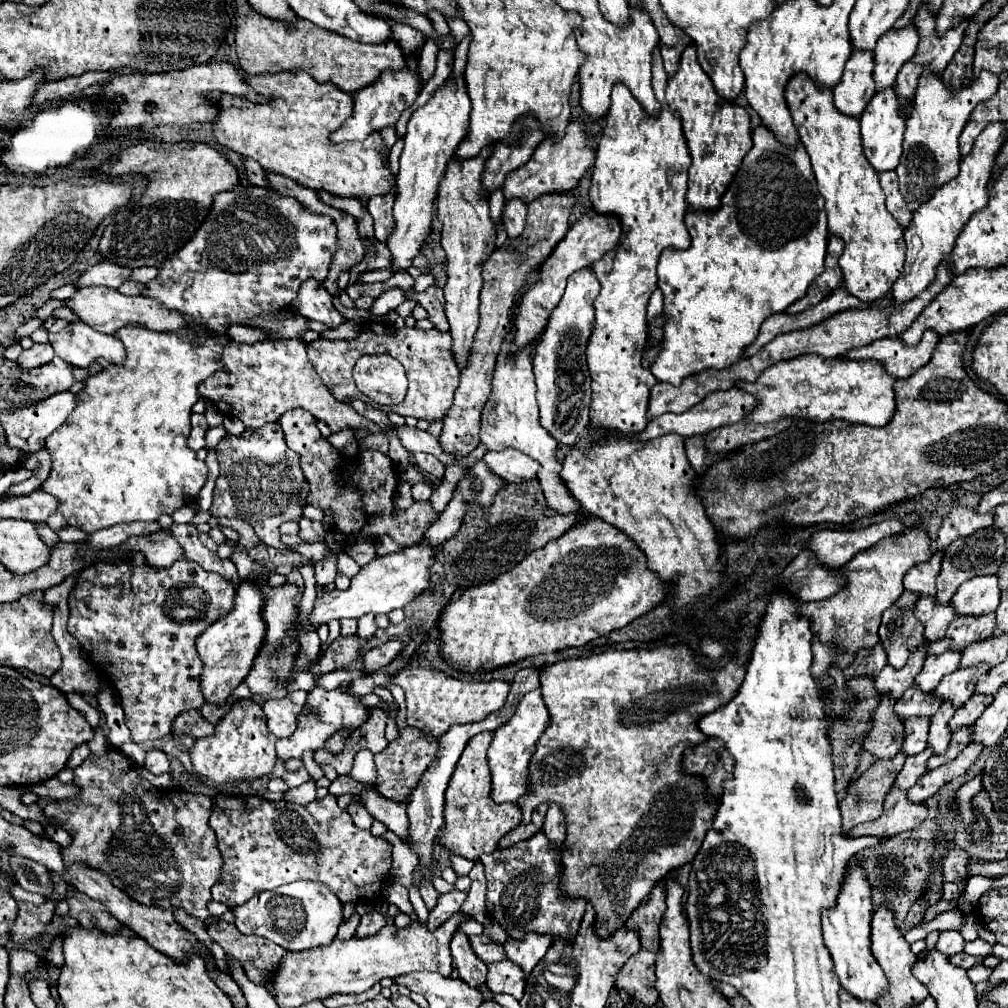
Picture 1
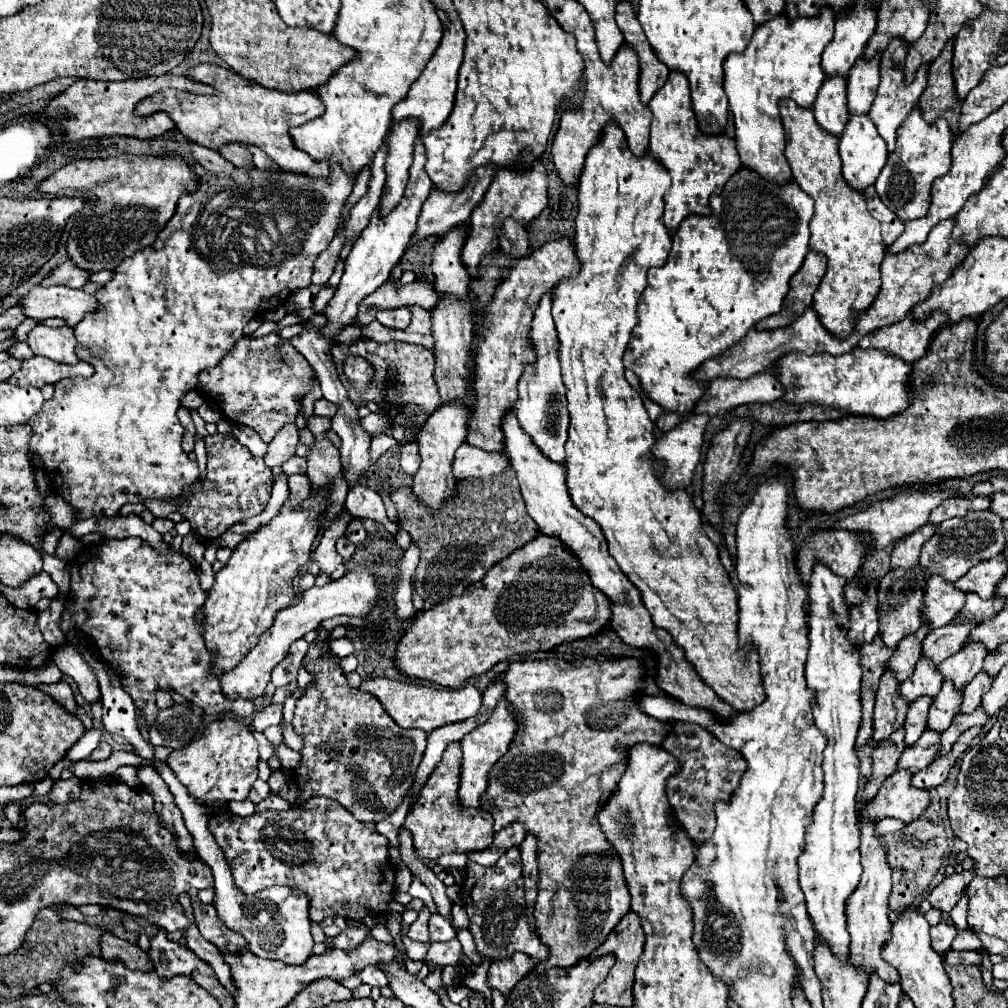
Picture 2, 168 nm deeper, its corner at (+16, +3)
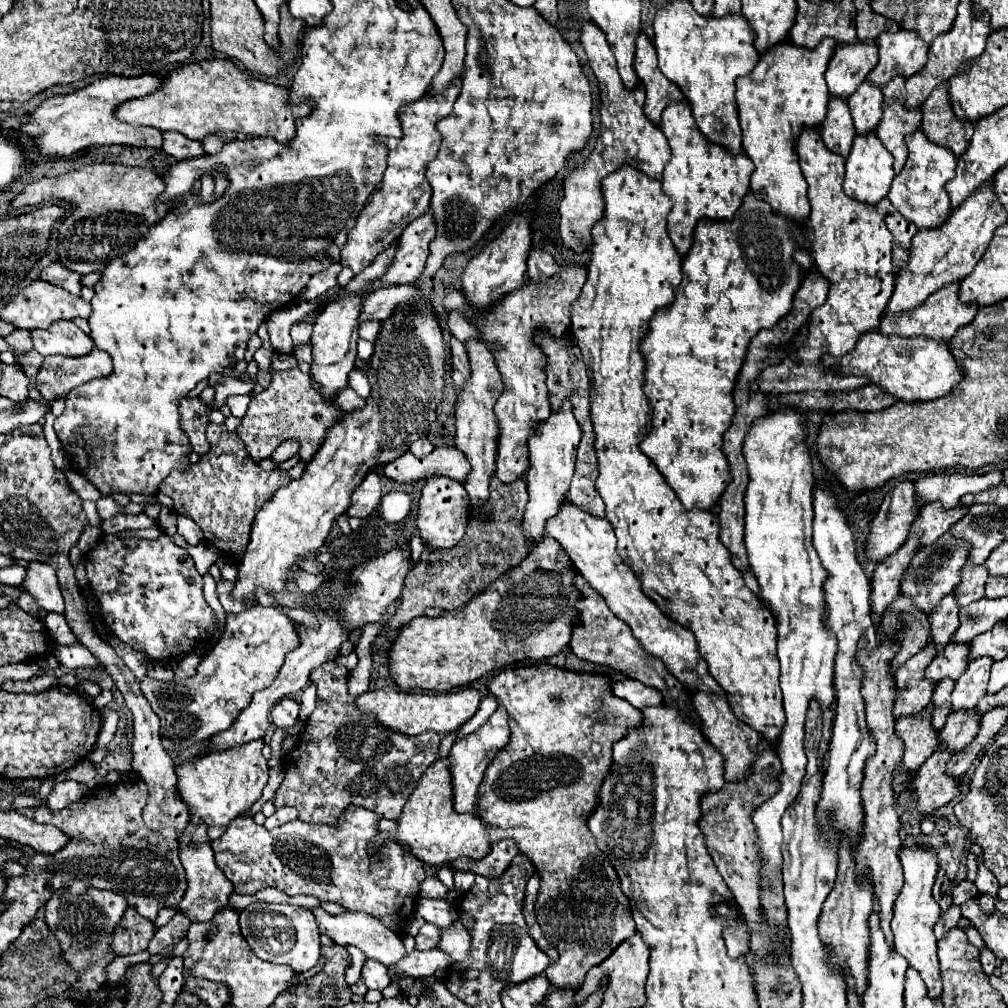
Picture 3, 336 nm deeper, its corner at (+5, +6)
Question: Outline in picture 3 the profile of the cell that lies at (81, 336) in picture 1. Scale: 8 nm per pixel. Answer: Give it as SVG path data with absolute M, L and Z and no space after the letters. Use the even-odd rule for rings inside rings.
M59 320L49 328L31 330L33 346L41 356L63 354L63 356L85 356L93 348L91 336L79 330L69 320Z

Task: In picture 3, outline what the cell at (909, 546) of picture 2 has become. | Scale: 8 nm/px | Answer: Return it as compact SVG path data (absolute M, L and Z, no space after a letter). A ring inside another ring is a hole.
M931 502L931 504L925 504L921 508L921 512L919 512L911 530L921 532L921 544L927 546L935 538L939 538L939 534L947 532L965 514L967 514L965 506L955 506L955 508L947 510L939 502Z

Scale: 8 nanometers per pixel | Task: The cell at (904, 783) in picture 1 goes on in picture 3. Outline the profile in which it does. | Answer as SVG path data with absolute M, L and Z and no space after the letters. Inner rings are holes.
M977 708L951 712L947 718L945 728L939 732L941 736L941 748L951 748L953 752L961 752L979 732L981 712Z

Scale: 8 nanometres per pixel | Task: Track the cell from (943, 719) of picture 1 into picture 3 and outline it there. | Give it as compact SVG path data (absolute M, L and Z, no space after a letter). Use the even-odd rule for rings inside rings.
M981 656L969 662L969 668L965 670L965 674L955 682L955 690L951 694L953 710L977 706L977 700L987 692L991 664L993 660L989 656Z

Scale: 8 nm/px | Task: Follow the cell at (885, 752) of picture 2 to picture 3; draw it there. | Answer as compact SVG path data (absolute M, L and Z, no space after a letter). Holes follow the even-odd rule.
M929 704L917 714L903 716L895 724L895 732L905 742L903 766L907 770L919 770L919 766L939 750L939 732L931 724L933 706Z

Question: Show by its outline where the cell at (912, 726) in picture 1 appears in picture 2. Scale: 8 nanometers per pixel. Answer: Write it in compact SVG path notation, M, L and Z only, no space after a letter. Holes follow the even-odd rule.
M918 699L916 703L910 705L906 721L904 721L904 731L906 731L906 745L916 743L916 739L922 735L922 731L926 729L926 715L930 709L930 699Z

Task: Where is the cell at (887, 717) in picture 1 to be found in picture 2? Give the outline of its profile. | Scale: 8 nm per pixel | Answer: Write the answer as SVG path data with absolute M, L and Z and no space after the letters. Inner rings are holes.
M886 671L880 677L876 691L872 743L880 743L882 739L888 739L904 723L904 715L910 705L896 695L896 687L898 687L896 677L890 671Z

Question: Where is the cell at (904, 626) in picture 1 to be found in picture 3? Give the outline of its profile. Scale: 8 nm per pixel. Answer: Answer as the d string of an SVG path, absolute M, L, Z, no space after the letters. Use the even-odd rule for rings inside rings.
M945 532L943 536L939 536L933 544L921 548L915 556L911 566L905 572L905 580L901 584L901 594L909 596L911 600L915 600L915 604L919 608L923 608L923 612L929 614L931 606L939 604L939 600L943 596L947 596L949 592L955 590L955 586L961 582L961 570L967 562L971 544L967 544L961 538L951 536L951 532Z

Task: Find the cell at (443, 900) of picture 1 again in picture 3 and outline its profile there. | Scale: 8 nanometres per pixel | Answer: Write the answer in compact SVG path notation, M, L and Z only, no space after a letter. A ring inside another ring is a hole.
M425 924L419 930L419 934L415 936L415 950L431 950L431 948L435 948L437 940L439 940L439 928Z

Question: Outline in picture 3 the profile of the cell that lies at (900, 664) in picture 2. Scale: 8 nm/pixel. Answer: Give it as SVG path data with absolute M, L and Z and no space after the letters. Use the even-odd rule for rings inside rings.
M955 594L943 596L943 600L931 610L931 640L935 640L937 652L943 652L955 628L959 628L959 606L955 602Z

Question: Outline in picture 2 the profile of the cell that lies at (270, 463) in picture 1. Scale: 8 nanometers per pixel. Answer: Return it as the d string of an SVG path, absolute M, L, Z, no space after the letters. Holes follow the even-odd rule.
M220 433L208 435L206 451L208 451L208 465L206 465L208 473L202 483L202 491L192 493L190 497L184 491L182 497L186 497L188 503L180 509L180 513L190 521L192 531L198 537L202 537L204 541L212 541L234 523L264 511L272 493L274 475L272 469L264 465L262 457L252 455L250 449L244 447L232 435L220 435Z

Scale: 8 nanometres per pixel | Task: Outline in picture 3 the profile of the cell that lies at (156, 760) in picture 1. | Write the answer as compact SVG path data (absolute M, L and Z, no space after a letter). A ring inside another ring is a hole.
M187 828L187 832L179 836L179 856L187 874L187 890L183 900L179 902L179 912L183 912L191 922L209 922L219 912L219 908L225 908L229 904L233 888L231 882L223 876L223 872L219 872L215 864L207 828Z

